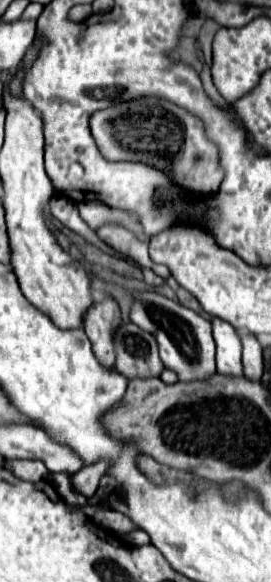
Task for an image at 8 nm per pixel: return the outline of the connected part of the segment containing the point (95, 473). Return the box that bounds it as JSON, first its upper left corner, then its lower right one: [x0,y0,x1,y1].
[71,459,111,495]

